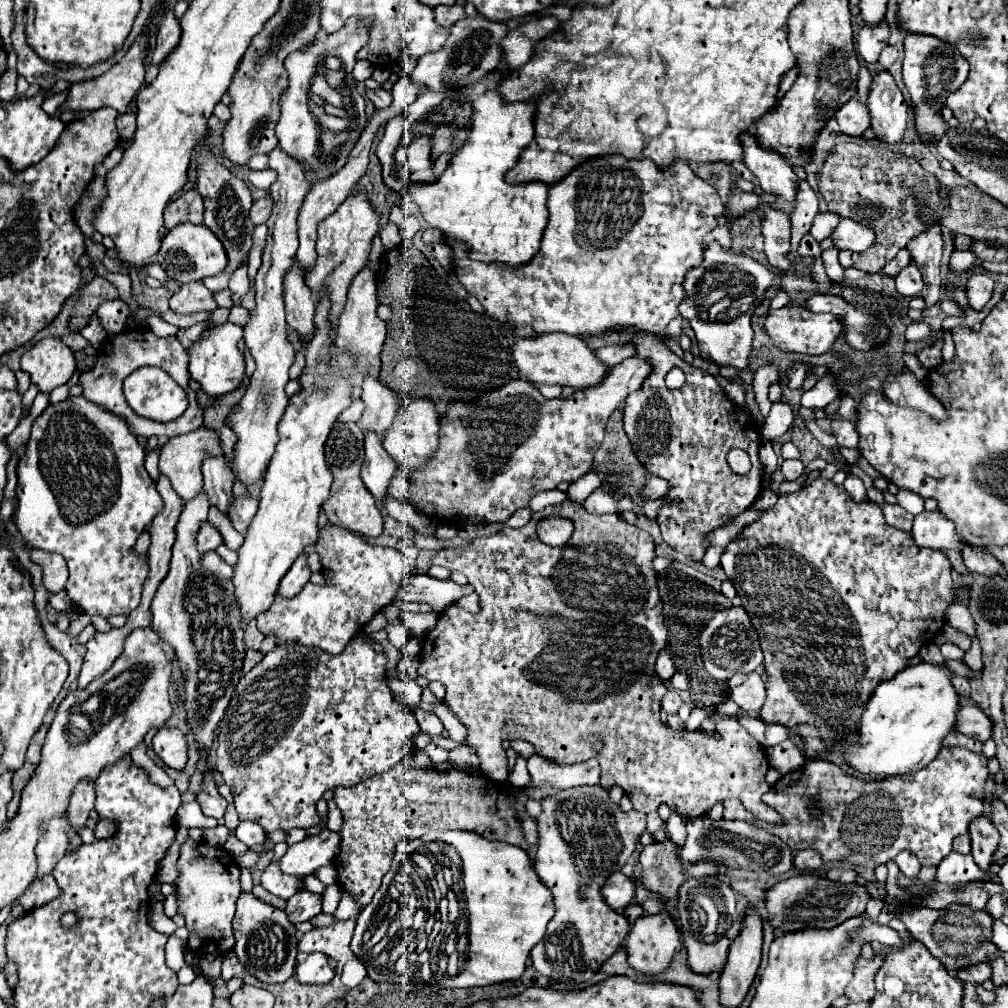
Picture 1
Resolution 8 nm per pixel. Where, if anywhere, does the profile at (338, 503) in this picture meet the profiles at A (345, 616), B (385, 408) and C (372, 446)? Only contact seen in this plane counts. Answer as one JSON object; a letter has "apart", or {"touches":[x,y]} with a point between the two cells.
{"A":{"touches":[348,529]},"B":{"touches":[360,428]},"C":{"touches":[361,476]}}

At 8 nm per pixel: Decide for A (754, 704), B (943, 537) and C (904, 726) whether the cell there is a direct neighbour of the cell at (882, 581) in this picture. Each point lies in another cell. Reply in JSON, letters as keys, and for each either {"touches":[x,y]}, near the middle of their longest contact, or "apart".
{"A":{"touches":[766,695]},"B":{"touches":[923,546]},"C":{"touches":[875,688]}}

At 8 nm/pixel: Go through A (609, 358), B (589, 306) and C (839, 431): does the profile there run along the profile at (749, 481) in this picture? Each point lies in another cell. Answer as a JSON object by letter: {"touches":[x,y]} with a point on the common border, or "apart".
{"A":{"touches":[635,347]},"B":{"touches":[646,332]},"C":"apart"}

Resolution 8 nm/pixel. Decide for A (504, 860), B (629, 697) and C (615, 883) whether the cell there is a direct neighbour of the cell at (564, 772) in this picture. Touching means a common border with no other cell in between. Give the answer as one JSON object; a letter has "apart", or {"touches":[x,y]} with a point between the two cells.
{"A":"apart","B":{"touches":[574,763]},"C":"apart"}

